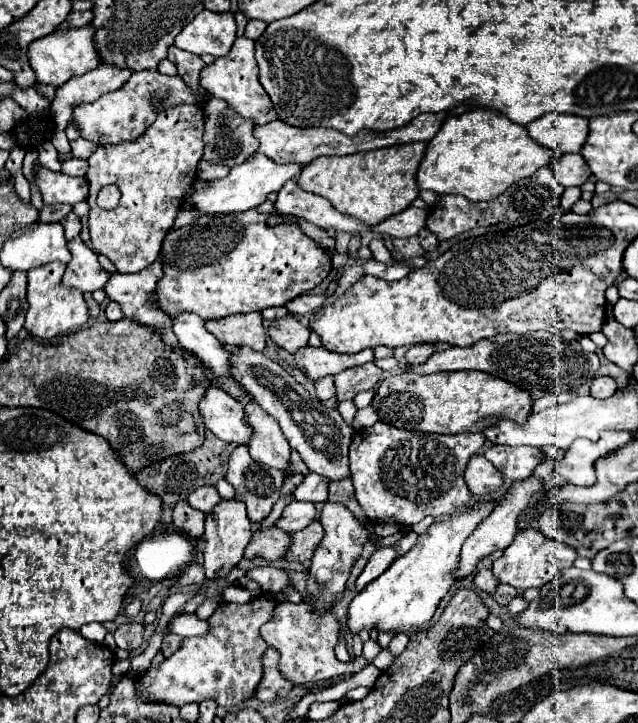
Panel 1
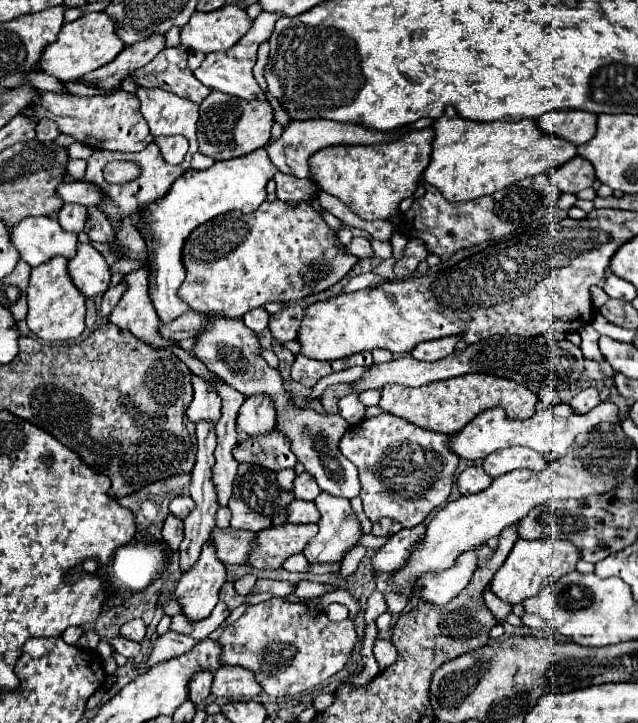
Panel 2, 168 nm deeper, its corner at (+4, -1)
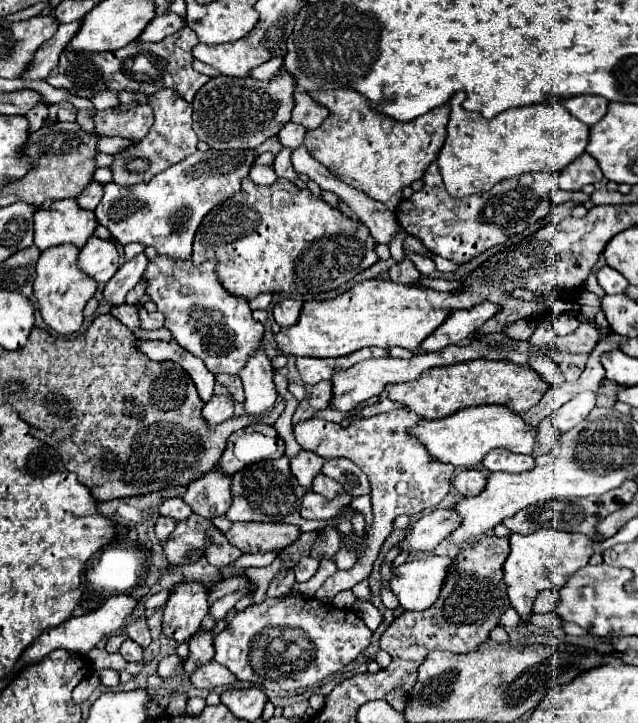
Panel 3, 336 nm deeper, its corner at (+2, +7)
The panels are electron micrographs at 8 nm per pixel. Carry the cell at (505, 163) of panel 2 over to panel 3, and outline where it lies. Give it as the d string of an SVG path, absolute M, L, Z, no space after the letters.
M456 93L450 99L450 121L448 121L448 135L444 141L444 147L440 149L440 155L436 159L444 185L452 197L466 197L472 193L484 193L496 183L524 175L524 173L560 173L566 165L570 165L576 157L580 157L590 141L590 127L582 125L576 117L570 117L566 109L562 109L562 103L538 103L538 105L526 105L516 107L500 113L494 119L484 119L476 111L466 111L462 107L462 101L466 99L464 93Z

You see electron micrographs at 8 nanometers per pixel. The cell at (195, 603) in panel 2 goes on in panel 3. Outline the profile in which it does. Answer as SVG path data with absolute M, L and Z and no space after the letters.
M182 581L164 607L162 633L176 643L188 641L200 629L208 609L208 589L198 581Z

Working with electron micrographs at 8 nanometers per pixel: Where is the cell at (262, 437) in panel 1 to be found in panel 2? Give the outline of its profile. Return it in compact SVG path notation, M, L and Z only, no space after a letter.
M256 395L244 399L238 413L238 427L246 435L250 437L268 435L274 431L274 423L276 423L276 411L268 395Z

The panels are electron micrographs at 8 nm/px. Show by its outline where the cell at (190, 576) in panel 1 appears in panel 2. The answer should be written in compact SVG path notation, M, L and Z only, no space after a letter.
M198 423L196 425L196 439L198 439L198 453L196 453L196 465L192 469L192 483L190 483L190 495L196 501L196 509L184 519L184 541L180 543L180 569L186 573L192 569L192 565L198 561L202 545L208 541L208 533L216 527L216 511L218 511L218 493L216 485L212 485L212 465L214 465L214 449L216 449L216 431L210 423Z

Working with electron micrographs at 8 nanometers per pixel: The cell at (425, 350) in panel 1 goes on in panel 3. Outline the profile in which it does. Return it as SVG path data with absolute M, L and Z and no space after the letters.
M482 301L482 303L474 305L472 309L454 311L454 313L450 313L450 317L446 317L446 321L430 337L426 337L422 341L420 347L430 353L430 351L440 351L448 345L454 345L454 343L466 339L468 335L476 333L476 329L480 329L500 309L502 309L502 305Z

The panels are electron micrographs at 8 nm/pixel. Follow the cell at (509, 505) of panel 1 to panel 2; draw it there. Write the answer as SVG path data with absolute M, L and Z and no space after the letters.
M470 549L468 553L462 553L456 559L456 565L442 571L440 575L424 575L420 579L420 599L436 605L444 605L446 601L454 599L464 585L468 585L472 573L478 567L478 551Z

